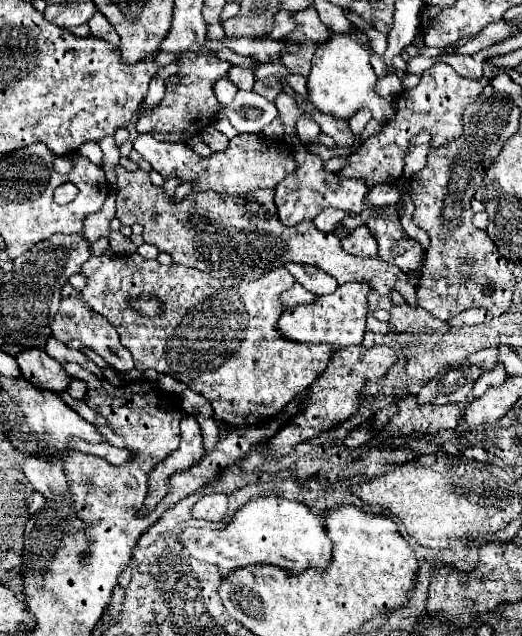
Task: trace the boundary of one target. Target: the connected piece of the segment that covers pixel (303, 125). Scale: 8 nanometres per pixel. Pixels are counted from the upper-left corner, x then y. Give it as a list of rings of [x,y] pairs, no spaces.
[[[300,117],[298,123],[296,123],[296,129],[298,129],[298,137],[304,145],[318,145],[318,135],[320,135],[320,127],[318,123],[314,123],[312,119],[308,117]]]

